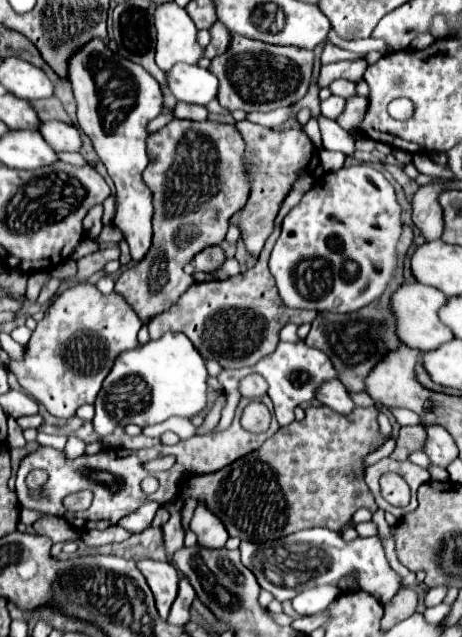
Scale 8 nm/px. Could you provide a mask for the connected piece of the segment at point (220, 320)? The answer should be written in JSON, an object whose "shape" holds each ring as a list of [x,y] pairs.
{"shape":[[[281,225],[273,229],[259,255],[259,261],[249,271],[237,277],[229,277],[225,281],[193,283],[177,299],[175,307],[155,315],[155,319],[147,323],[151,339],[159,339],[167,331],[185,333],[193,341],[195,349],[201,353],[203,359],[215,359],[223,369],[235,369],[235,367],[251,367],[261,357],[273,353],[279,343],[279,331],[287,323],[295,325],[313,323],[317,315],[315,311],[285,307],[285,303],[277,293],[277,285],[267,263],[279,233]]]}

